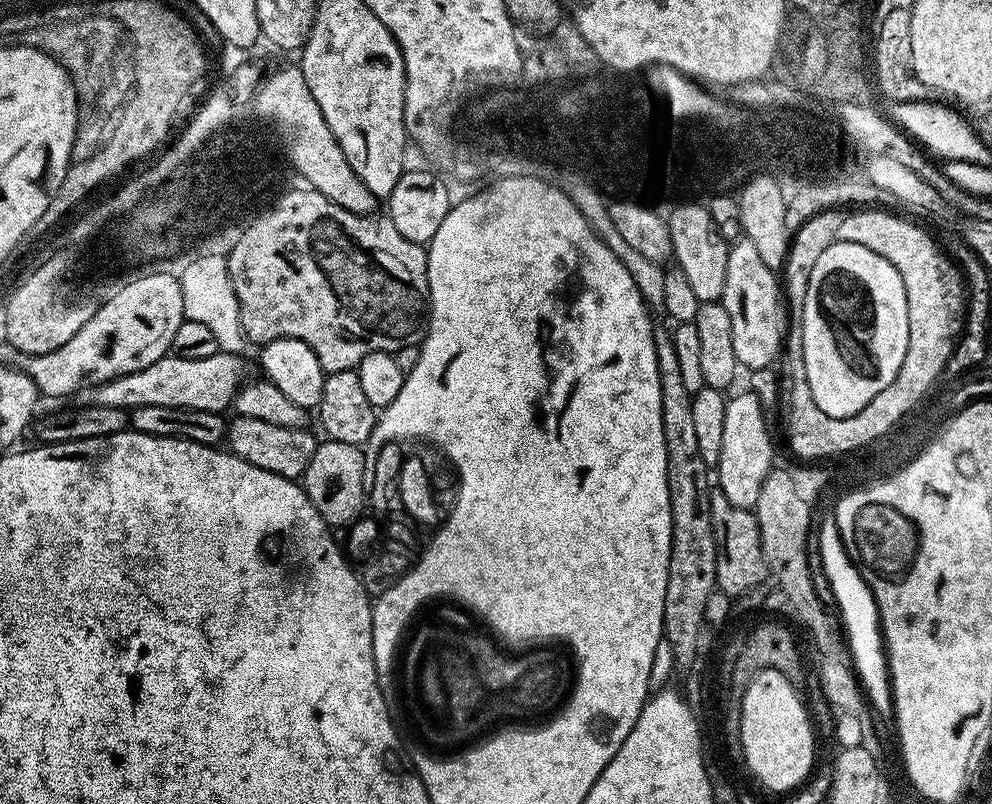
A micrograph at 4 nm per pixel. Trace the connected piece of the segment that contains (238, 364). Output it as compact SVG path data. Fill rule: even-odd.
M221 351L215 352L210 358L182 358L169 354L146 366L146 370L95 385L83 393L83 403L118 406L129 410L142 406L174 406L223 413L224 408L233 407L236 394L245 379L244 364L240 359L239 355Z

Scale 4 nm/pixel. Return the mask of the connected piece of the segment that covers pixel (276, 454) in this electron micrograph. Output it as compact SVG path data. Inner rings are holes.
M239 414L233 417L233 420L229 419L226 424L227 451L250 462L250 466L270 470L270 474L278 474L287 480L299 481L303 477L306 466L310 466L310 458L314 458L318 443L317 437L312 437L307 427L276 426L274 422L262 422L262 418Z

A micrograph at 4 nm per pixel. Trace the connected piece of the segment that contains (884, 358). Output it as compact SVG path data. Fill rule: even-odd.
M837 240L810 270L806 302L800 309L802 354L810 394L830 418L861 412L898 374L906 358L910 326L902 274L866 246Z

